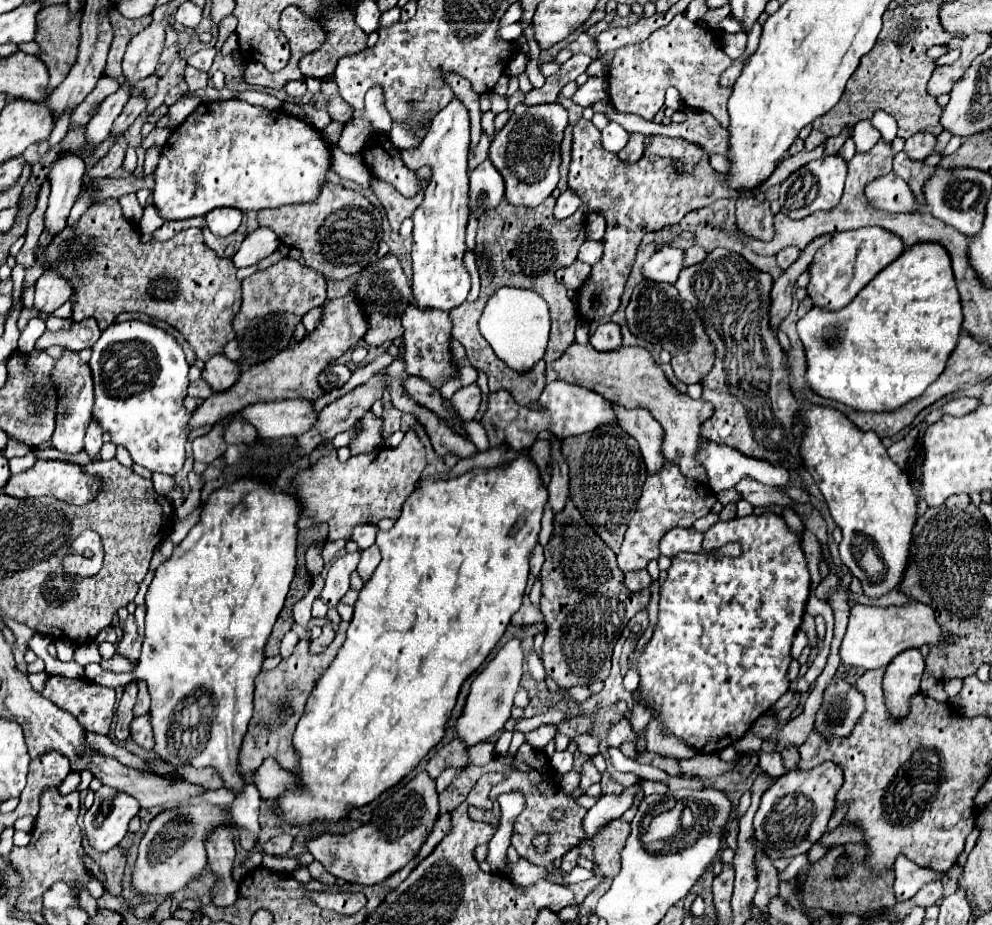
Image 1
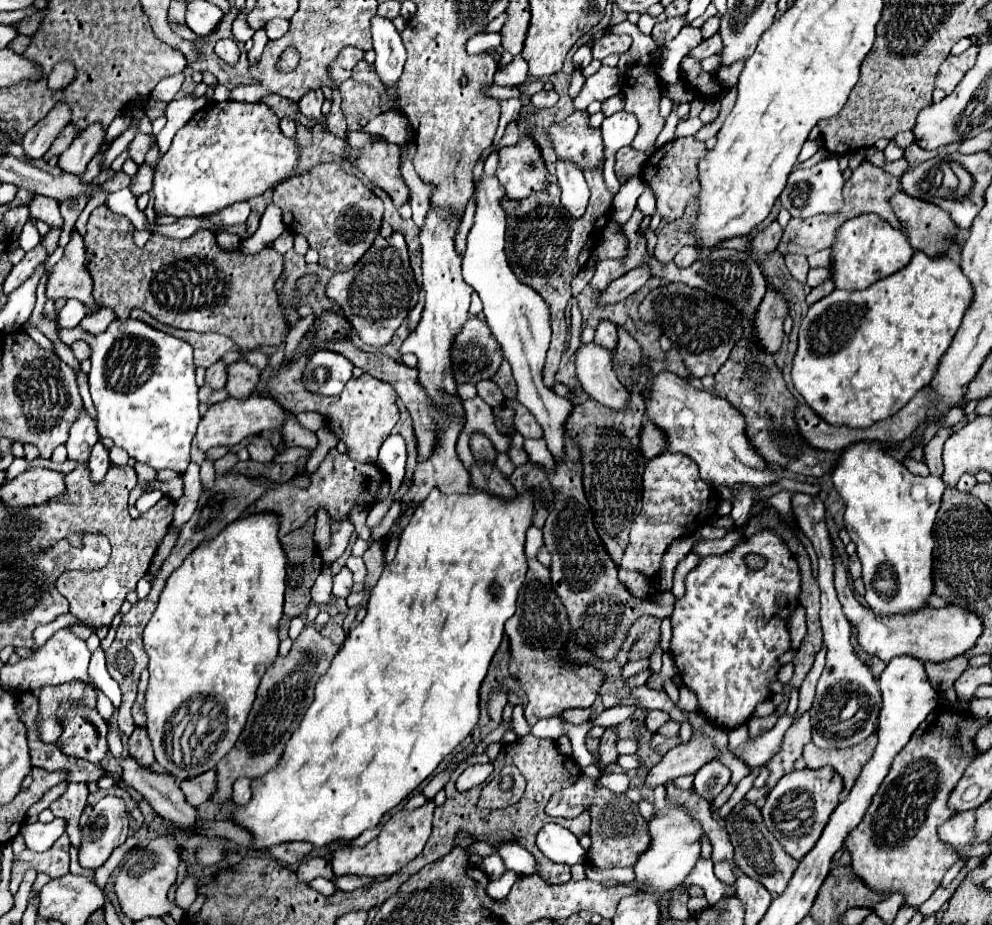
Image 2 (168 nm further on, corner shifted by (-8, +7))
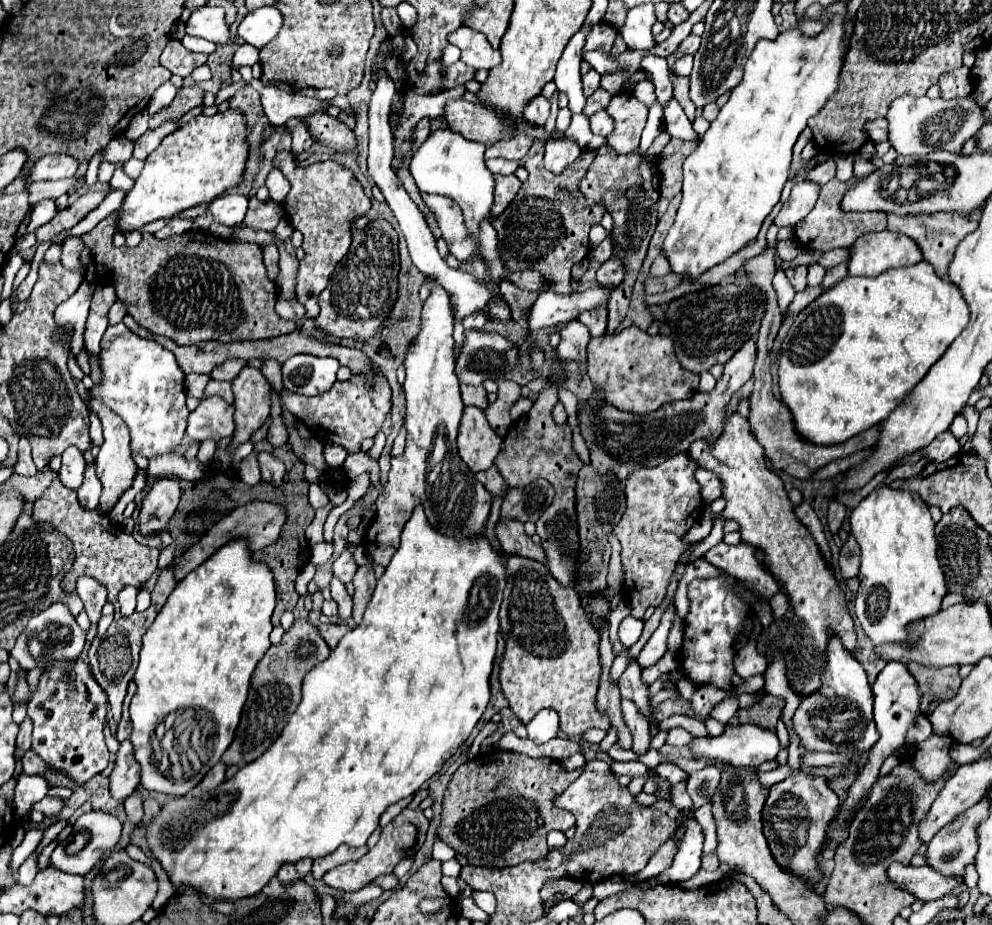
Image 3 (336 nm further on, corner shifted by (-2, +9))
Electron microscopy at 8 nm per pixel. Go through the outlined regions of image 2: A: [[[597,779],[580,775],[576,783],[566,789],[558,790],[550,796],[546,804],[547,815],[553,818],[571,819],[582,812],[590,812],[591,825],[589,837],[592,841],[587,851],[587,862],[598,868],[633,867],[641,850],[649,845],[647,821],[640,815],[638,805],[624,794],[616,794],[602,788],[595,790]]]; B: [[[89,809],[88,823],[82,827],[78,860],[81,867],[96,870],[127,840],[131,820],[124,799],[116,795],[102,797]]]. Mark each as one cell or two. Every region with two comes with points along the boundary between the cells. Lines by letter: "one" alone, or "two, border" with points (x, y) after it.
A: one
B: one

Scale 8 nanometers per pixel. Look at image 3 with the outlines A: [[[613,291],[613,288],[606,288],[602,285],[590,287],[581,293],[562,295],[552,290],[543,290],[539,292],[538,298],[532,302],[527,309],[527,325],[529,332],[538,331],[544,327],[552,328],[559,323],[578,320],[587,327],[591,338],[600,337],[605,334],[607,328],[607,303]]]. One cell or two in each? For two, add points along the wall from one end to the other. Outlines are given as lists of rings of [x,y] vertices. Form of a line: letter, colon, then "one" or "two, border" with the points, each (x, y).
A: two, border (606, 304), (600, 302), (592, 308), (584, 309), (576, 317), (577, 319)

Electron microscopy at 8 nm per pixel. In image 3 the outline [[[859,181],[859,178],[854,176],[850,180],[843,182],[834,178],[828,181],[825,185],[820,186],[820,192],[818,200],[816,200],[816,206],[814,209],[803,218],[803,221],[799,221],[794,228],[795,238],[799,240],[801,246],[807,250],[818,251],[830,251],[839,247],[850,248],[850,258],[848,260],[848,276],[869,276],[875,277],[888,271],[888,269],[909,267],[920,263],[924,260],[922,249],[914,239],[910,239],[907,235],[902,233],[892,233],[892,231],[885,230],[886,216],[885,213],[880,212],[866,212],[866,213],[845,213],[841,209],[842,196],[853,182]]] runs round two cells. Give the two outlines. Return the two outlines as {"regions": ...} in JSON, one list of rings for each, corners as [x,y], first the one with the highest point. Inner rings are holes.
{"regions":[[[[854,176],[850,180],[843,182],[834,178],[825,185],[820,186],[818,200],[814,209],[799,221],[794,228],[795,238],[799,240],[801,246],[807,250],[830,251],[839,247],[851,248],[852,244],[861,236],[872,232],[885,230],[886,216],[880,212],[866,213],[845,213],[841,209],[842,196],[853,182],[859,181]]],[[[882,230],[859,237],[849,249],[848,276],[875,277],[888,269],[909,267],[924,260],[914,239]]]]}

